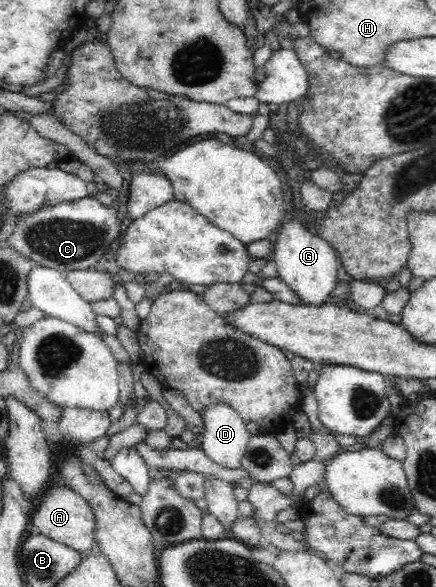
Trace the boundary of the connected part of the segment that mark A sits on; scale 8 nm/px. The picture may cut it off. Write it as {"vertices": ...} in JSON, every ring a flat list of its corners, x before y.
{"vertices":[[64,485,52,486,40,500,38,508,32,514,32,526,38,528,36,532,47,535,55,542,63,543,81,554,97,551,97,543,93,536,93,514,92,507,78,496,72,489,64,488]]}

